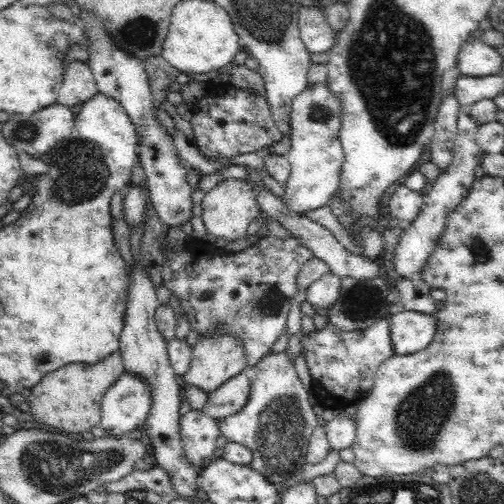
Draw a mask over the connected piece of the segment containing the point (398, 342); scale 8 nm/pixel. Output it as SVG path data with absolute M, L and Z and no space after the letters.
M415 311L398 312L389 317L395 355L415 354L430 345L436 334L437 314Z

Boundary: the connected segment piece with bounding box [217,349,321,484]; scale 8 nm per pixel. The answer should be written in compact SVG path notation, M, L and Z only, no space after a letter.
M286 349L273 353L270 350L260 361L251 367L252 379L250 380L250 392L246 405L235 414L217 420L218 431L228 441L247 446L253 452L251 467L261 472L266 480L278 484L285 482L292 476L299 474L302 466L306 464L308 440L321 422L314 412L314 406L310 404L312 391L304 388L304 384L294 366L294 360L289 357Z

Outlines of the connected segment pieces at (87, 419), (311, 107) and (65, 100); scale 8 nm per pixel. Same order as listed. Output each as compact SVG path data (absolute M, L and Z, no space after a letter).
M119 350L112 352L108 357L98 360L96 364L86 364L85 362L76 362L72 364L66 364L58 370L54 370L46 376L36 385L31 388L30 396L23 398L28 400L30 404L30 412L34 415L36 421L42 424L50 424L54 428L60 428L64 432L84 432L89 430L92 426L101 423L101 402L103 394L110 388L110 384L114 384L114 380L118 380L119 376L122 376L125 372L125 366L123 363L122 353Z
M327 81L309 84L304 92L294 97L290 115L291 146L286 153L291 173L285 184L283 203L296 214L302 215L306 210L327 206L339 187L342 165L345 163L339 137L343 114L341 96L336 96L330 90Z
M70 60L65 68L64 82L58 93L57 102L66 106L85 103L98 94L91 68L86 62Z

